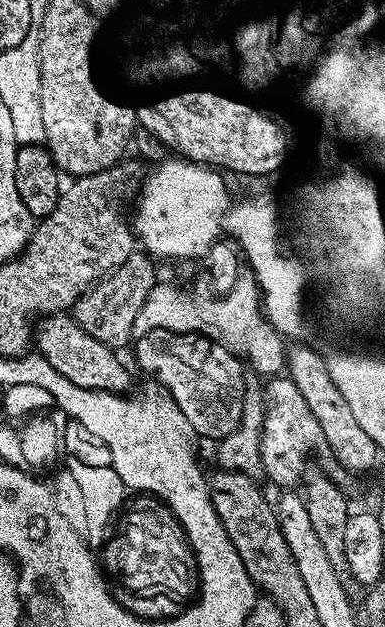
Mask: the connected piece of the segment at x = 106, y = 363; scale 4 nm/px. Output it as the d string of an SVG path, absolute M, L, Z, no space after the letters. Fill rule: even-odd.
M50 313L33 328L32 343L36 345L37 354L47 359L52 368L72 381L90 391L125 392L130 383L130 375L124 364L118 360L119 352L115 348L102 344L96 337L83 331L77 320L66 313Z

